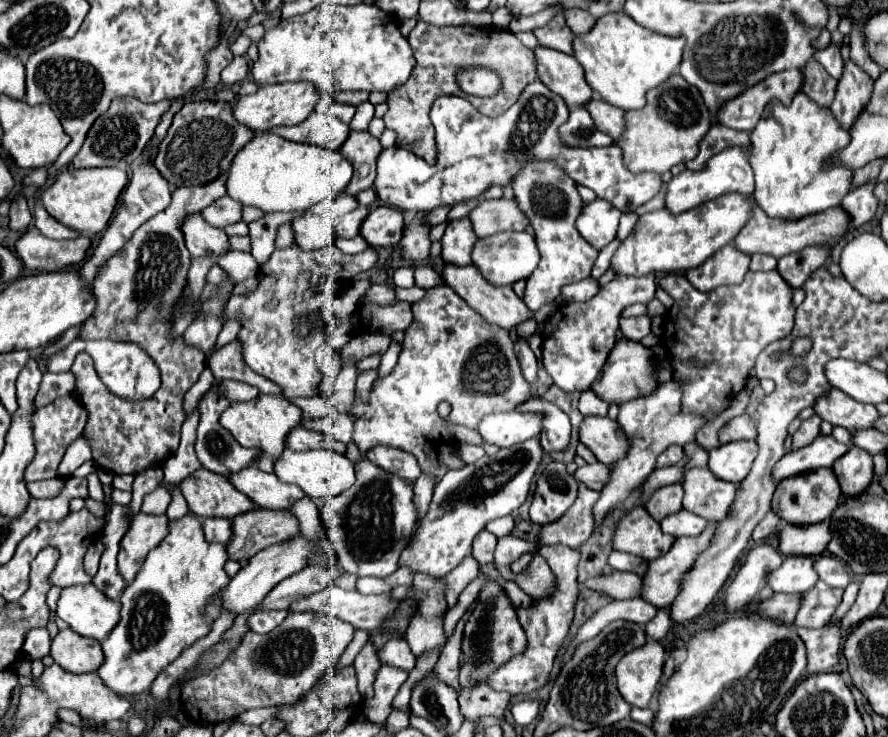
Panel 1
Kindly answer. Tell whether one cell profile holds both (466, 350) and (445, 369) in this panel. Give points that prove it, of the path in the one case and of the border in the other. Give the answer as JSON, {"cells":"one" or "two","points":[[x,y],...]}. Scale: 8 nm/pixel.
{"cells":"one","points":[[453,357]]}

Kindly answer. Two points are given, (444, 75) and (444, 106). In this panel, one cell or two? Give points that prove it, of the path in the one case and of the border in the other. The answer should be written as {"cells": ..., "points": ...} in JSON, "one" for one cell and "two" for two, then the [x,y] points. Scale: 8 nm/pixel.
{"cells":"two","points":[[435,132],[434,125],[430,124],[429,113],[433,103],[440,96],[463,96],[472,104]]}

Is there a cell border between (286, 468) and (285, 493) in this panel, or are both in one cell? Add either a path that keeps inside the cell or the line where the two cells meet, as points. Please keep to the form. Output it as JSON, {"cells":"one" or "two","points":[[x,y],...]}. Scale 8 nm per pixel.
{"cells":"two","points":[[274,472],[282,482],[285,482],[286,484],[295,484],[296,486],[302,488],[302,490],[306,493],[306,496]]}

